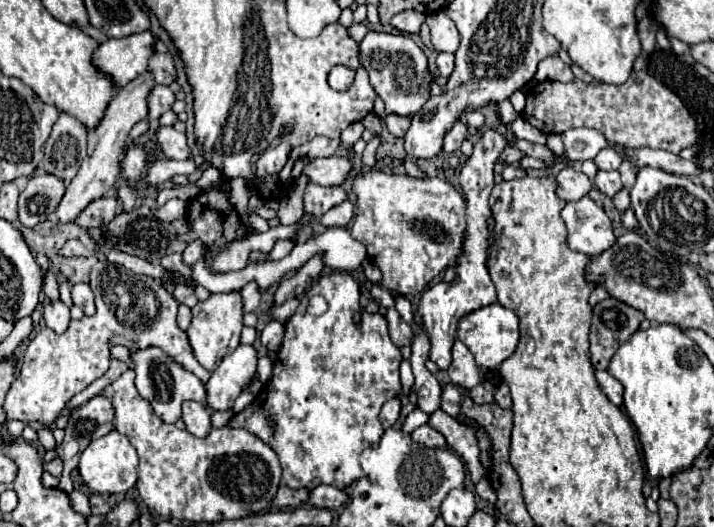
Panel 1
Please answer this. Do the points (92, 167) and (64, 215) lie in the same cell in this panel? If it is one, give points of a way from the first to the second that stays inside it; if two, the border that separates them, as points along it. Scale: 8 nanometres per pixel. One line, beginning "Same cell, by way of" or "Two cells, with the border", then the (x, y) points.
Same cell, by way of (77, 193)

